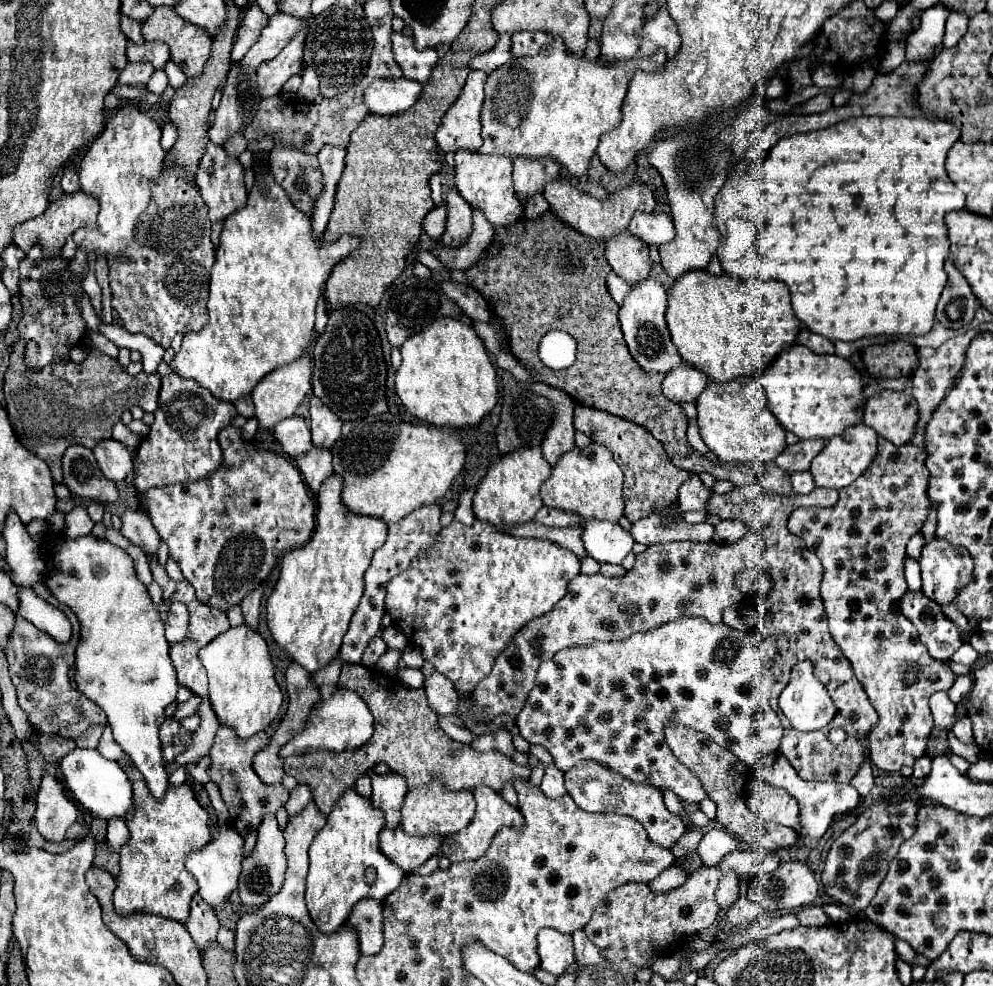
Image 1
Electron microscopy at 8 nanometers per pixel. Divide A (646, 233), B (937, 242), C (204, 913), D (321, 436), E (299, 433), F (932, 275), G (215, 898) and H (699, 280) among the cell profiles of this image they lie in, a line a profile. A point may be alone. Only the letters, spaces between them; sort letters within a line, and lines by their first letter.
A
B F
C
D
E
G
H

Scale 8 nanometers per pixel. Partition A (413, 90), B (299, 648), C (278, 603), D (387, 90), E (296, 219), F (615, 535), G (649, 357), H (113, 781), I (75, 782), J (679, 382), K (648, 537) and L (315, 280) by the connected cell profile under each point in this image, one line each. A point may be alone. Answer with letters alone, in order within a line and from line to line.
A D
B C
E L
F
G
H I
J
K

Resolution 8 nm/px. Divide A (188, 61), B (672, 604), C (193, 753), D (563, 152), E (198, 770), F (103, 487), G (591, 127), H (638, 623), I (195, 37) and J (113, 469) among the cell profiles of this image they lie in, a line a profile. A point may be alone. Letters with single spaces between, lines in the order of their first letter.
A I
B H
C
D G
E
F
J

